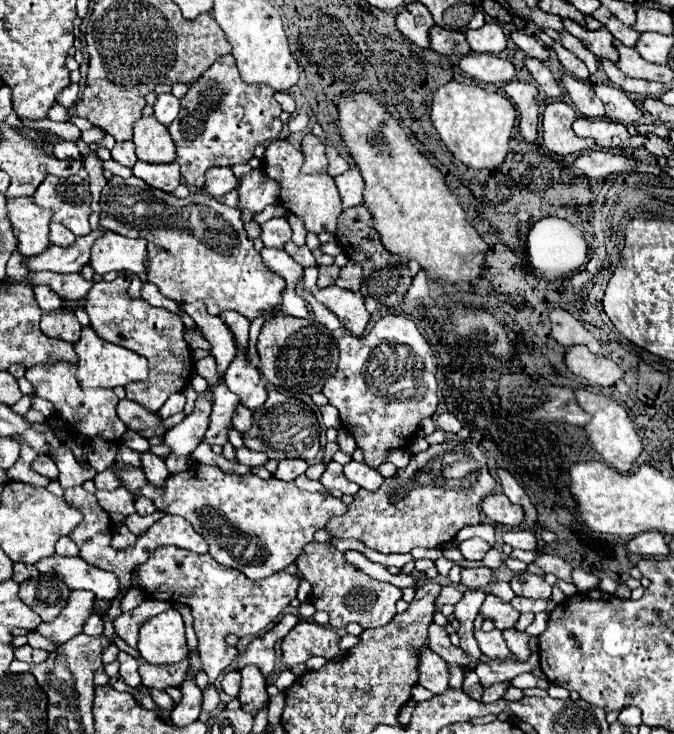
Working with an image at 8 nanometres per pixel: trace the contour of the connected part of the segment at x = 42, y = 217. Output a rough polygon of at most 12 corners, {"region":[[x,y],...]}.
{"region":[[8,198],[8,220],[24,256],[48,246],[52,212],[34,198]]}

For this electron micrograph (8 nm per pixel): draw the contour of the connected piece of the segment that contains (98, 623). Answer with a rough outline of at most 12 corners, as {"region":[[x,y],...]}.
{"region":[[92,614],[82,628],[88,636],[100,636],[104,620]]}

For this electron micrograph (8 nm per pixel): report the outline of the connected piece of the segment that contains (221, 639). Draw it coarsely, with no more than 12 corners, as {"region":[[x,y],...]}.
{"region":[[156,548],[134,568],[148,598],[192,610],[202,710],[238,650],[296,598],[300,576],[258,584],[210,554]]}

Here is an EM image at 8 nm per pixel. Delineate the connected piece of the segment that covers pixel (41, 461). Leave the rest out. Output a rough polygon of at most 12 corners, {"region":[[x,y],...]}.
{"region":[[36,456],[32,470],[58,478],[58,468],[50,456]]}

